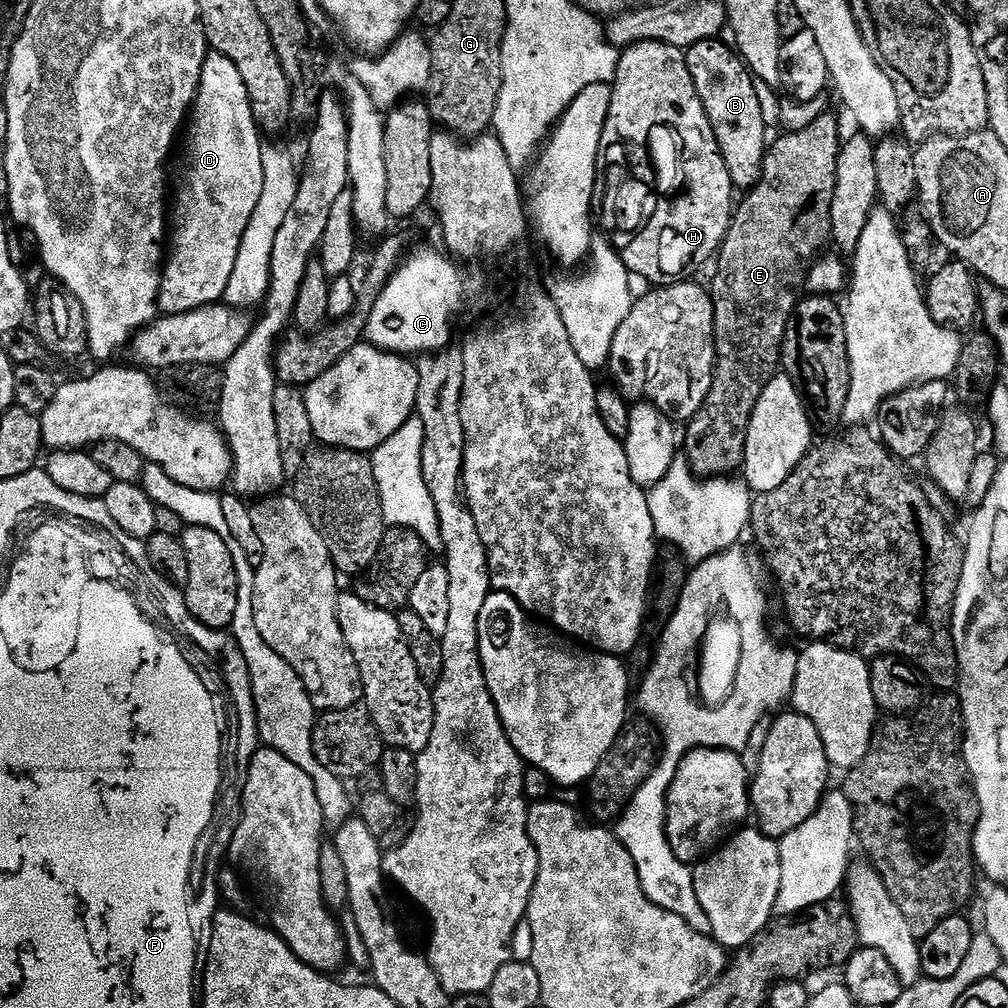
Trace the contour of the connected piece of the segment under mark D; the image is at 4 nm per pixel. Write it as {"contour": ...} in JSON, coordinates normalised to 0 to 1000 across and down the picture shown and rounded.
{"contour":[[[207,51],[201,65],[200,77],[198,78],[198,89],[194,94],[194,102],[190,104],[188,118],[185,123],[185,135],[187,140],[183,143],[183,168],[179,171],[179,180],[173,183],[173,201],[169,206],[169,249],[161,262],[161,273],[159,275],[159,296],[157,306],[164,313],[176,313],[185,312],[188,308],[196,308],[205,302],[216,302],[221,299],[224,292],[224,284],[228,281],[228,272],[232,272],[232,260],[236,260],[236,244],[240,244],[240,236],[244,232],[244,224],[248,224],[248,216],[252,216],[252,208],[256,208],[256,196],[260,196],[260,185],[262,184],[262,166],[260,165],[260,153],[263,144],[258,143],[259,128],[254,122],[250,112],[250,102],[246,96],[244,85],[240,81],[240,73],[236,73],[236,65],[228,62],[218,52]]]}

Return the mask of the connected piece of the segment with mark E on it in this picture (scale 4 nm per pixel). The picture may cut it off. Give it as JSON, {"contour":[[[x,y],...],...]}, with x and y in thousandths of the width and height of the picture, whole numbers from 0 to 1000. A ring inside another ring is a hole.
{"contour":[[[822,109],[815,113],[815,117],[811,117],[807,123],[800,125],[800,129],[792,129],[791,131],[778,131],[774,133],[774,136],[769,136],[768,142],[763,146],[762,152],[758,155],[758,164],[756,165],[756,173],[754,174],[754,180],[744,188],[741,188],[738,199],[733,199],[732,205],[729,207],[726,222],[722,225],[722,231],[718,237],[718,241],[714,243],[714,249],[709,255],[708,263],[710,262],[710,275],[707,276],[706,282],[704,281],[704,289],[706,292],[706,299],[708,300],[708,331],[710,332],[710,365],[706,368],[706,382],[704,383],[704,391],[700,391],[700,399],[692,407],[692,411],[687,414],[686,417],[682,418],[681,425],[683,425],[683,430],[678,430],[677,433],[677,448],[681,453],[683,461],[687,463],[688,468],[690,469],[691,473],[694,474],[718,474],[723,470],[729,469],[726,468],[735,463],[738,459],[738,447],[740,446],[740,435],[742,434],[742,428],[744,427],[744,415],[748,411],[748,405],[752,403],[752,395],[756,395],[756,387],[760,387],[762,380],[771,373],[775,368],[775,349],[777,347],[777,335],[781,329],[781,321],[785,317],[785,313],[790,308],[790,303],[794,301],[796,297],[796,291],[799,289],[801,280],[802,280],[802,270],[805,268],[807,262],[810,261],[812,255],[818,249],[817,245],[822,245],[824,236],[825,236],[825,221],[823,220],[823,204],[827,204],[827,185],[829,184],[829,174],[831,173],[831,153],[833,152],[833,145],[835,142],[835,134],[833,135],[833,123],[829,120],[828,110]]]}

